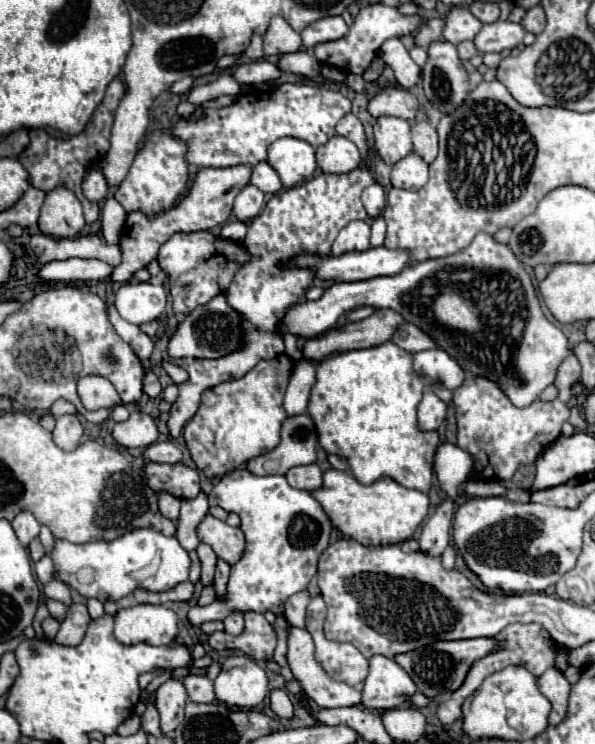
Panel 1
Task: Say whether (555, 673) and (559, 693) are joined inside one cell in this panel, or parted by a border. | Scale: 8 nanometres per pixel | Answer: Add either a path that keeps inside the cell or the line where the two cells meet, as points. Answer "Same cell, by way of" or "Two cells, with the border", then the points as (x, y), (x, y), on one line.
Same cell, by way of (562, 683)

